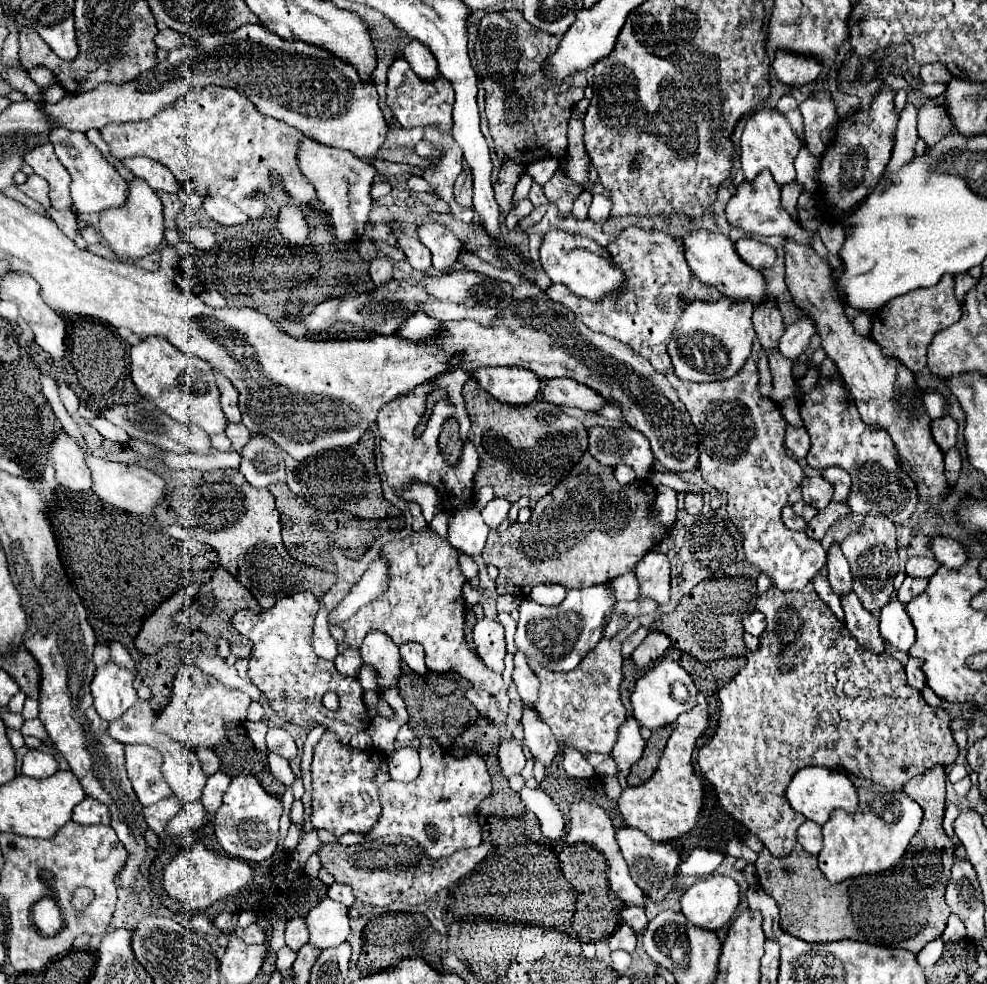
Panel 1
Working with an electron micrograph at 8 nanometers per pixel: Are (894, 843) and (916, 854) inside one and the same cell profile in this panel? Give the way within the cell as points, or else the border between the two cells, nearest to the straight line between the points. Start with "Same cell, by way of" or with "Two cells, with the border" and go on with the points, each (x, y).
Two cells, with the border (852, 878), (886, 873), (894, 869), (897, 863), (905, 856), (910, 842), (921, 826), (924, 813), (921, 806), (916, 801), (913, 801), (903, 790)

